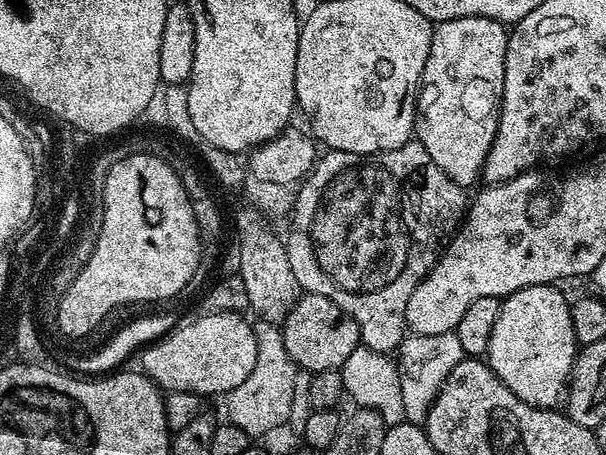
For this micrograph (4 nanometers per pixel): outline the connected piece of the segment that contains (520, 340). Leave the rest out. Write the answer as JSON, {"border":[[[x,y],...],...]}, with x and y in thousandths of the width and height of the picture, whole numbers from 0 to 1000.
{"border":[[[917,626],[871,629],[828,662],[823,703],[810,721],[807,804],[856,879],[873,892],[913,897],[934,873],[955,754],[942,712],[942,664]]]}

